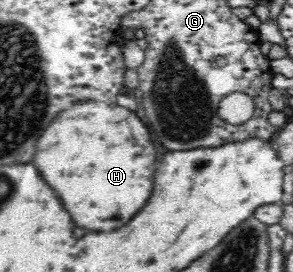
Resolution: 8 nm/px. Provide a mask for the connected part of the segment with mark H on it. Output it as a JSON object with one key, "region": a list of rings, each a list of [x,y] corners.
{"region":[[[76,101],[66,111],[58,113],[58,117],[54,117],[54,121],[40,135],[34,161],[44,179],[62,197],[66,209],[72,213],[72,219],[86,229],[104,231],[120,227],[146,205],[152,193],[156,165],[160,167],[156,145],[142,119],[132,109],[118,104],[107,105],[102,101]]]}

